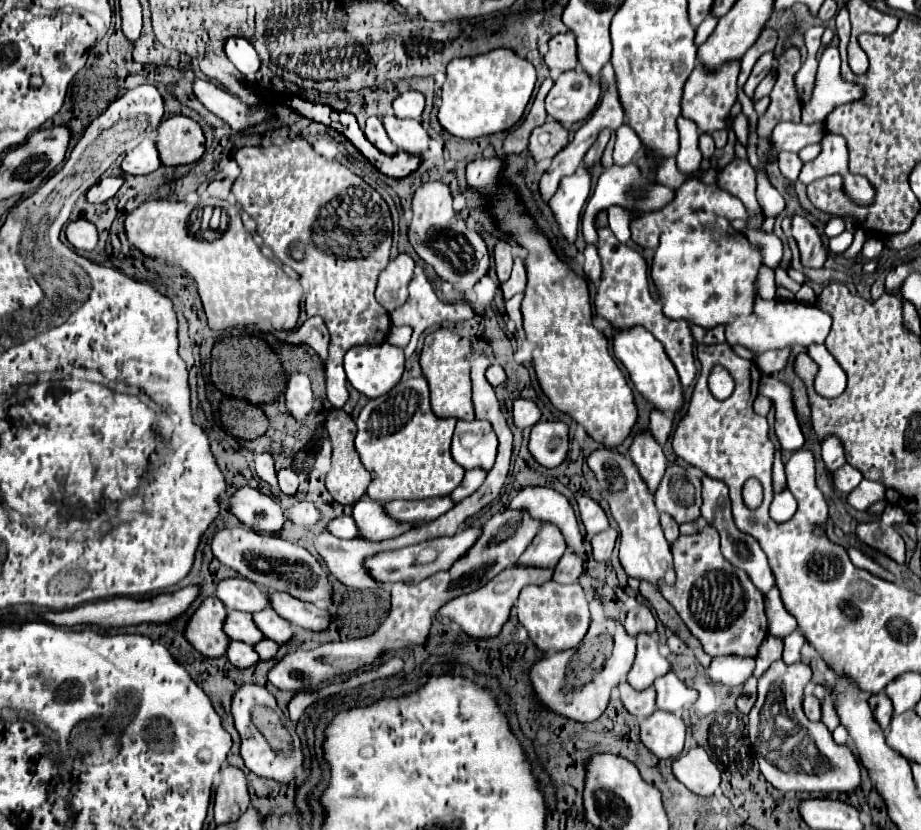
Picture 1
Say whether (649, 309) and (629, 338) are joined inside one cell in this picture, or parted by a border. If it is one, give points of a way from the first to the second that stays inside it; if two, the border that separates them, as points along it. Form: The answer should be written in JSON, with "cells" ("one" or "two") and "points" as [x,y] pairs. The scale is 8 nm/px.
{"cells":"two","points":[[613,331],[632,329],[632,327],[637,326],[644,327],[664,346],[666,355],[668,355],[674,367],[676,367]]}

